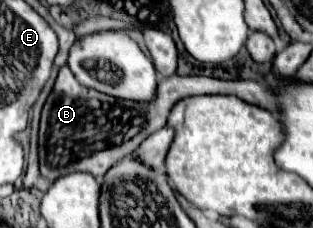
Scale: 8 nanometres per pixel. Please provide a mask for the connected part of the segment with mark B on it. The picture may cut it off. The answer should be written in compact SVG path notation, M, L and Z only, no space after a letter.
M68 65L58 71L58 81L54 83L40 117L38 129L38 159L40 175L54 183L58 177L68 173L90 173L94 177L104 177L106 171L118 165L126 155L130 155L148 135L166 125L168 113L176 101L190 95L236 95L246 103L258 105L272 113L278 113L276 99L272 91L258 81L222 81L212 77L162 77L158 81L156 97L152 101L128 101L116 99L96 89L80 85Z

